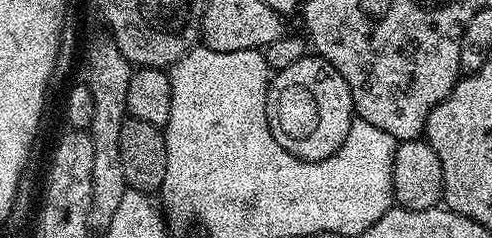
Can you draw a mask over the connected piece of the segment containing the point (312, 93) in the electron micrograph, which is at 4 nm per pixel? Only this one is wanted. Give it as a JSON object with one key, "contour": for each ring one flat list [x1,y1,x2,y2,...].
{"contour":[[308,54,300,58,300,62,288,66,288,70,273,73,270,88,266,91,266,109,272,138,276,138,276,142,280,142,284,150,288,150,288,154,301,160,323,160,336,154,344,138,348,138,350,123,356,119,348,82,344,82,341,74,317,54]]}

